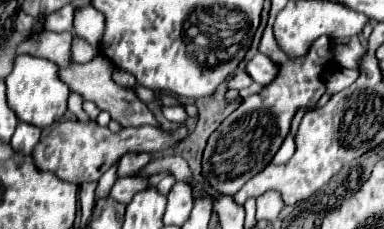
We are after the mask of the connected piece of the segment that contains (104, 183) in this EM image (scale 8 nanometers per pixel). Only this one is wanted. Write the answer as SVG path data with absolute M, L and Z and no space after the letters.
M114 163L114 165L100 177L98 187L96 187L96 199L100 199L100 197L108 197L110 189L112 189L116 177L118 177L118 175L116 175L116 169L118 169L118 163Z

